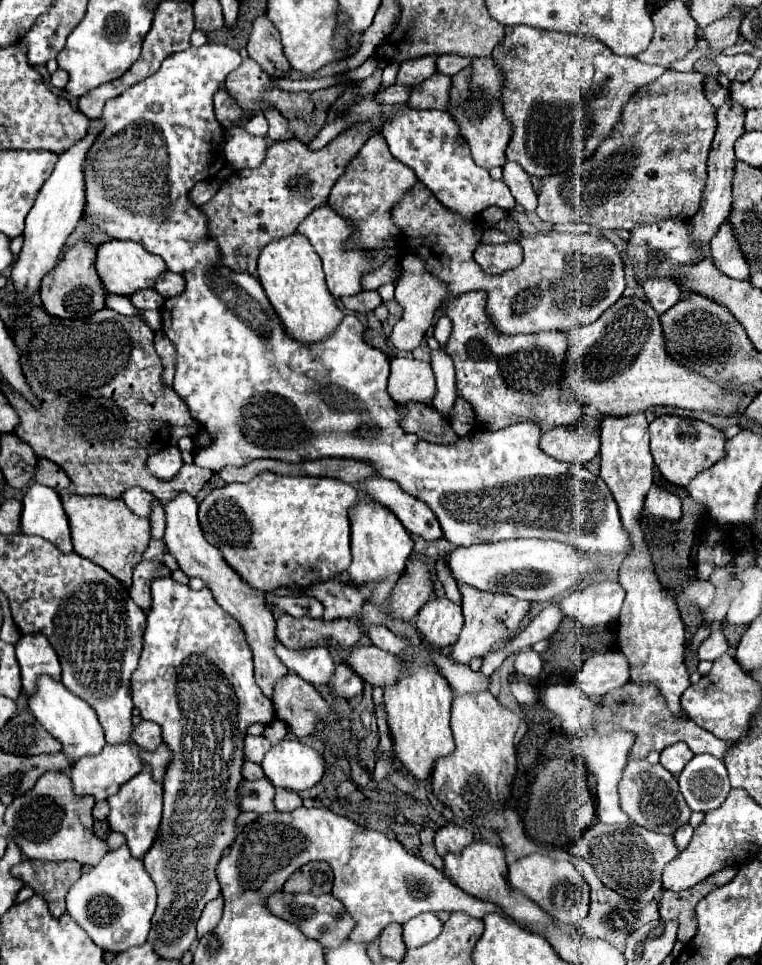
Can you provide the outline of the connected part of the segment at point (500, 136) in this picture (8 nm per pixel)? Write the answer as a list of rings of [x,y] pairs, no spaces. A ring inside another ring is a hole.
[[[476,58],[472,64],[472,82],[452,82],[450,90],[450,114],[458,120],[462,136],[470,142],[474,162],[486,170],[506,164],[506,144],[510,142],[512,126],[502,114],[500,92],[502,92],[502,74],[496,68],[492,58]]]

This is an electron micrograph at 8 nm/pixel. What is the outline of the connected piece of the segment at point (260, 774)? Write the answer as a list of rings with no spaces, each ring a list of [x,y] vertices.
[[[246,760],[244,762],[244,778],[246,780],[260,780],[260,778],[266,778],[266,774],[264,774],[262,766],[256,766],[256,764]]]

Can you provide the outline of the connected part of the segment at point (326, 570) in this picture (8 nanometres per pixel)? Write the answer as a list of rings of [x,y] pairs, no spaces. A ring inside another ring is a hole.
[[[262,474],[246,484],[226,484],[224,488],[212,490],[202,500],[198,518],[206,540],[220,548],[224,560],[232,564],[248,584],[264,592],[272,592],[282,586],[310,586],[348,570],[352,562],[348,508],[356,504],[356,498],[356,488],[342,480]]]

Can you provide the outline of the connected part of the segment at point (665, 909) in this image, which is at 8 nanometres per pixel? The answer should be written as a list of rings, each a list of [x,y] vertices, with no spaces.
[[[722,868],[720,872],[714,872],[694,888],[688,888],[684,892],[672,892],[664,890],[660,898],[660,916],[664,920],[674,920],[680,924],[678,930],[678,940],[682,944],[688,944],[696,936],[696,918],[694,918],[694,908],[698,900],[702,900],[706,894],[712,890],[728,884],[736,876],[736,868]]]

